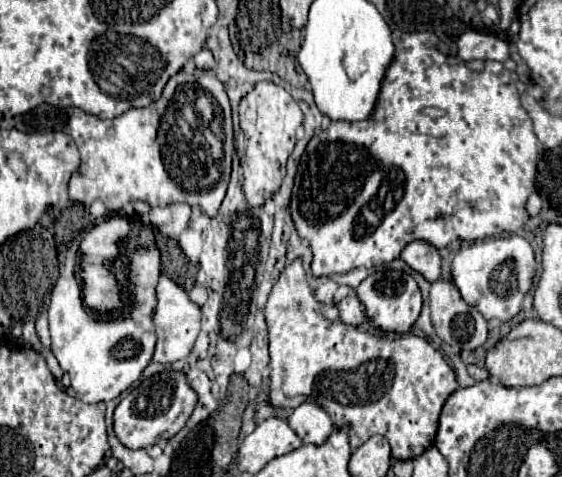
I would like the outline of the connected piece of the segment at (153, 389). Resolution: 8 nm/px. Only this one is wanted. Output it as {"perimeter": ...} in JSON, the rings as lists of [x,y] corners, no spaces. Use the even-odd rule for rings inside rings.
{"perimeter":[[[162,372],[150,376],[142,380],[142,384],[116,406],[114,432],[118,440],[132,450],[152,446],[158,440],[168,440],[174,434],[178,434],[186,426],[190,414],[194,412],[196,402],[198,402],[198,394],[194,394],[192,386],[186,382],[184,372],[170,372],[168,376],[166,372]]]}

